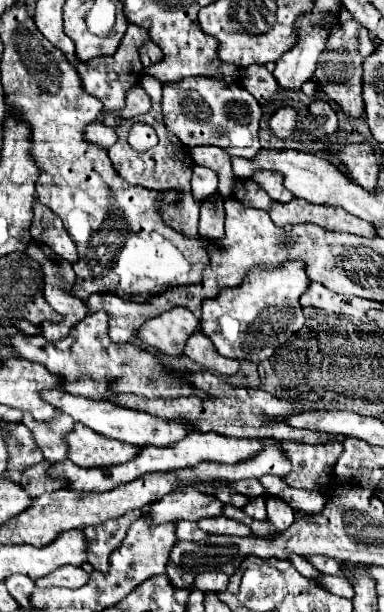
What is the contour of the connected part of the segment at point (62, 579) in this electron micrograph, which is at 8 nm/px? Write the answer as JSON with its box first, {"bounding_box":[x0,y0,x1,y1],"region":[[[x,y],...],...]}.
{"bounding_box":[35,566,89,588],"region":[[[63,566],[61,570],[55,570],[49,574],[49,578],[39,578],[35,584],[39,588],[45,586],[63,586],[63,588],[81,588],[89,580],[89,574],[83,568],[77,566]]]}

